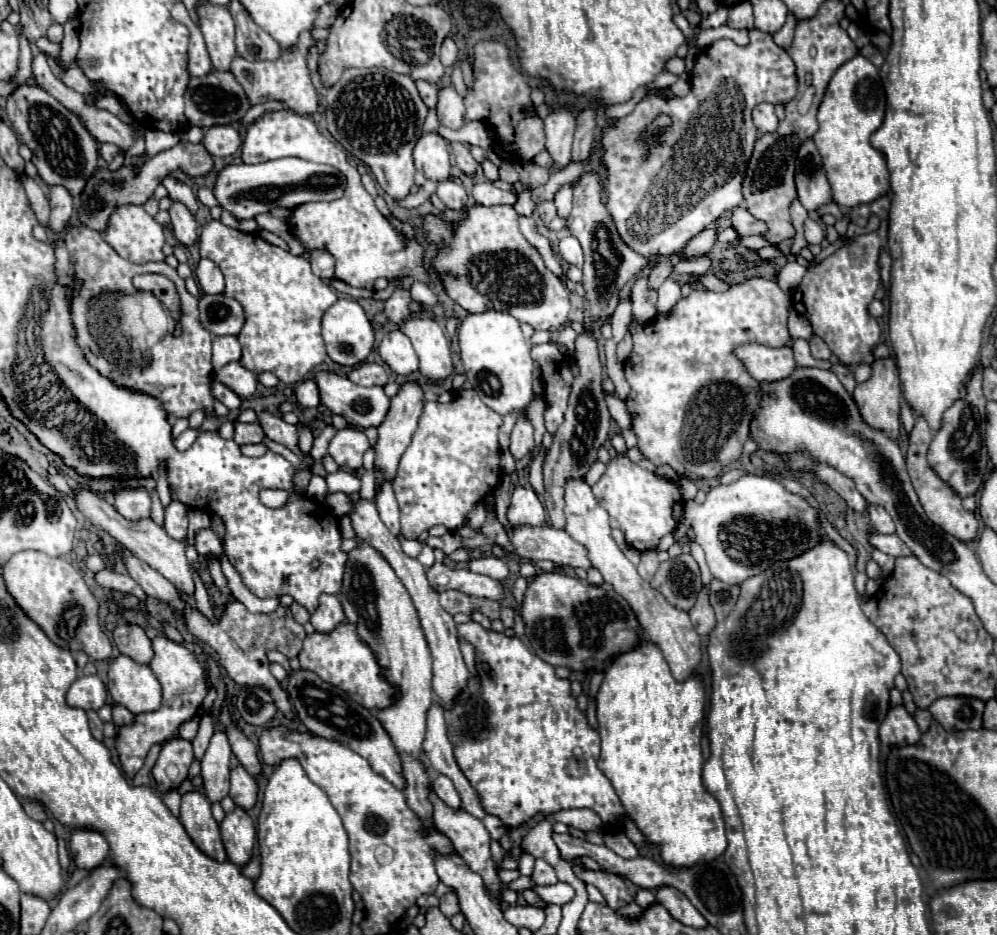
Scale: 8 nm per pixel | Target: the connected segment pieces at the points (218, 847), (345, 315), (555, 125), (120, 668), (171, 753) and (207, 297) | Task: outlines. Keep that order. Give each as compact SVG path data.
M194 790L182 796L180 822L186 828L188 836L194 840L194 844L206 856L218 862L226 860L226 850L220 838L220 828L218 828L218 822L212 818L210 800L204 794Z
M340 298L336 304L332 304L322 320L322 338L326 344L326 352L330 360L342 366L358 366L368 358L374 346L374 328L372 322L368 320L364 308L356 300Z
M558 108L544 118L546 150L554 158L554 170L560 170L572 160L572 138L576 130L576 116L572 108Z
M126 654L114 658L108 668L108 692L132 714L160 708L162 690L150 666L138 664Z
M174 738L166 746L152 768L152 776L156 780L156 790L166 794L168 790L178 790L182 780L188 778L188 768L192 762L192 744L180 738Z
M204 294L200 298L200 322L216 336L238 334L244 326L244 308L226 294Z

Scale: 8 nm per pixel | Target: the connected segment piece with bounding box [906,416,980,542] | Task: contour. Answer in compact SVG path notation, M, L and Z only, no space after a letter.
M918 416L916 418L916 424L910 432L910 444L908 444L908 454L906 454L906 466L908 466L908 474L912 478L912 486L920 498L920 504L924 508L924 512L928 514L928 518L940 526L944 532L948 532L950 536L962 540L962 542L972 542L978 538L978 532L980 532L980 518L976 512L970 512L962 506L962 498L956 494L956 490L946 482L942 480L936 470L930 466L928 462L928 446L934 438L934 432L930 430L928 422Z

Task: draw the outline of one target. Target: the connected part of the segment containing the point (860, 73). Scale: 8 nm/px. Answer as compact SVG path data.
M858 54L834 72L818 108L820 128L812 140L824 158L824 170L832 186L834 202L844 208L872 202L890 188L886 160L882 152L870 144L872 132L882 124L884 110L884 86L878 80L878 68L868 58Z

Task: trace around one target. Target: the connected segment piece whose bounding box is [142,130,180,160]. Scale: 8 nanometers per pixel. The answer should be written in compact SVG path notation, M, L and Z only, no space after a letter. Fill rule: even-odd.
M148 130L146 132L146 150L144 150L144 158L142 160L148 160L150 156L162 152L162 150L168 150L172 146L176 146L180 142L178 134L172 134L172 132L162 132L162 130Z

